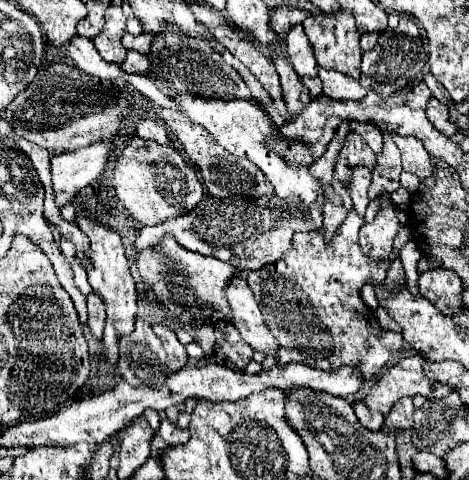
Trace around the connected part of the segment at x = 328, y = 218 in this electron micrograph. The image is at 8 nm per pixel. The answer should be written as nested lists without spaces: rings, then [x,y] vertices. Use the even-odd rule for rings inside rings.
[[[327,199],[325,207],[323,207],[323,227],[321,227],[321,233],[325,237],[331,237],[331,233],[335,233],[335,229],[339,229],[343,217],[347,217],[347,209],[345,207],[335,207],[331,205],[331,201]]]

